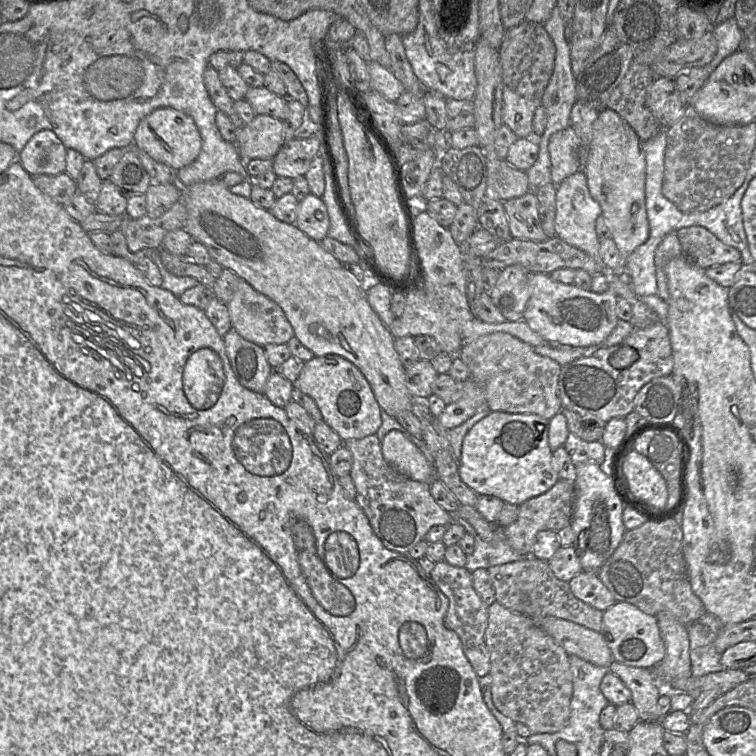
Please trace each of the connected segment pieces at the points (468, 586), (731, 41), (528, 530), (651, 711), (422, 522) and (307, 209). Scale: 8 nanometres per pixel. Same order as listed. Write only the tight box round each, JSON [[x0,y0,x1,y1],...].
[[430,562,490,677],[709,17,743,72],[503,479,575,556],[609,661,664,721],[344,434,453,554],[295,193,330,242]]

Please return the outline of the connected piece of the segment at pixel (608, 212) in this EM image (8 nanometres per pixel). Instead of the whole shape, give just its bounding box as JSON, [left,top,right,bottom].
[583,110,649,257]

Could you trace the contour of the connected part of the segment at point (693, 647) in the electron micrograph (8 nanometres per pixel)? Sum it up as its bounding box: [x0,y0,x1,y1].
[686,613,725,677]

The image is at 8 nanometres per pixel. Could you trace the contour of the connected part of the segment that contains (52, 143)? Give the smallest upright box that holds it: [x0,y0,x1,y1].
[17,130,66,177]

